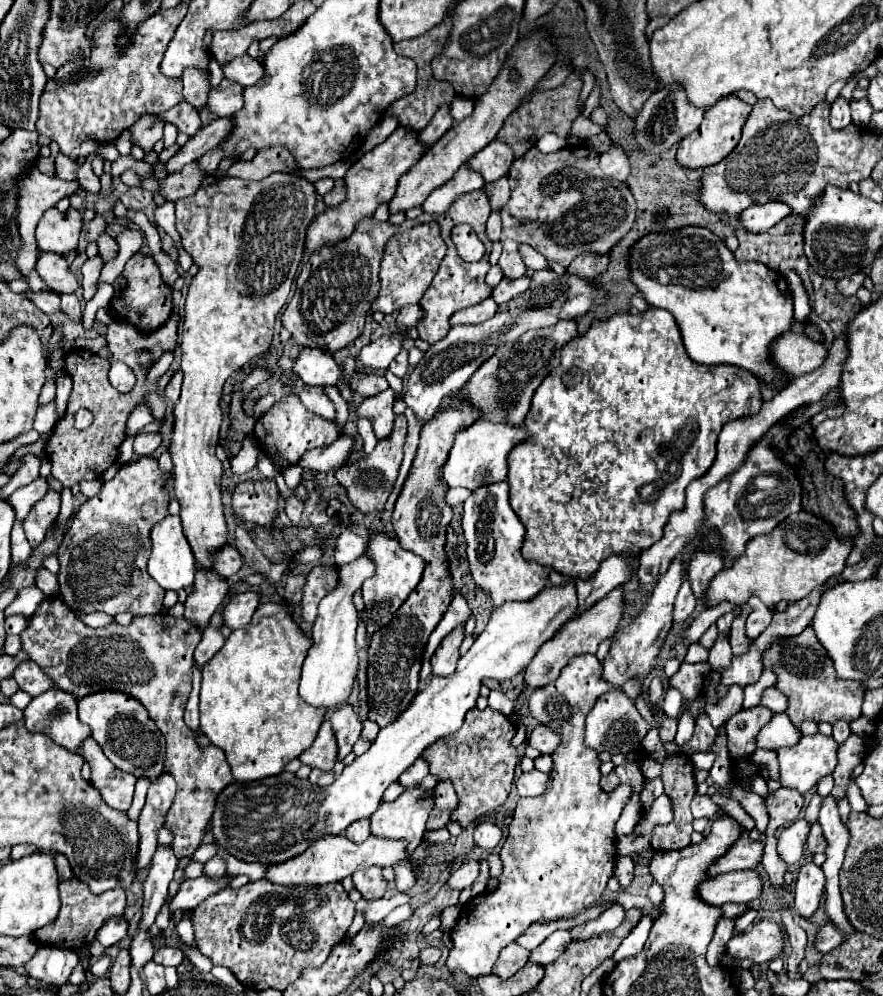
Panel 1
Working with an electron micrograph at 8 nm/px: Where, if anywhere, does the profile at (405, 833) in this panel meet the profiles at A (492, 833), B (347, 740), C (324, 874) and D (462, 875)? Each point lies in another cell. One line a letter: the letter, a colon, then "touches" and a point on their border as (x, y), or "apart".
A: apart
B: apart
C: touches (392, 839)
D: apart

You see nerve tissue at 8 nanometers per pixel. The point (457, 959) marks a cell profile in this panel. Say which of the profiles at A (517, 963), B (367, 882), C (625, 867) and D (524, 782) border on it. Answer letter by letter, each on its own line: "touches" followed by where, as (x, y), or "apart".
A: touches (499, 953)
B: apart
C: touches (614, 865)
D: touches (541, 793)

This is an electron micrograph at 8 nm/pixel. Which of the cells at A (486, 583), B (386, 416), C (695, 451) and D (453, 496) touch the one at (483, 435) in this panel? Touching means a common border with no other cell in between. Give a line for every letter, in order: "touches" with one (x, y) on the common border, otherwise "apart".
A: touches (488, 483)
B: apart
C: touches (512, 448)
D: touches (460, 487)

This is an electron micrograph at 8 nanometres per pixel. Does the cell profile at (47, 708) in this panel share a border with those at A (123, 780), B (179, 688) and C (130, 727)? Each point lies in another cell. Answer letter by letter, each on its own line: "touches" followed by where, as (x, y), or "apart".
A: touches (80, 743)
B: touches (66, 691)
C: touches (80, 720)

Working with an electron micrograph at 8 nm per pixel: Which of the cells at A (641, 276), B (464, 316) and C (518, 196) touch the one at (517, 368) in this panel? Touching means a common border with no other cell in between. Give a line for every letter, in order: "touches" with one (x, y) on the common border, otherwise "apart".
A: apart
B: apart
C: apart

